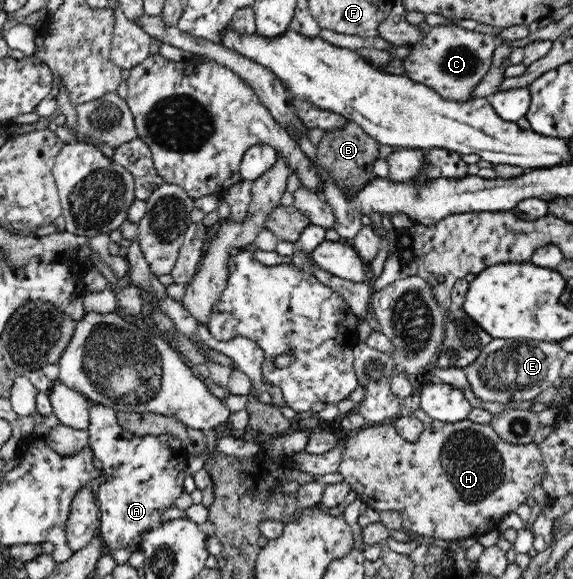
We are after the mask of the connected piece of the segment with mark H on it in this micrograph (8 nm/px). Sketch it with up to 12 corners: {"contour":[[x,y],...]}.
{"contour":[[465,419],[357,430],[339,473],[413,537],[497,531],[546,478]]}

